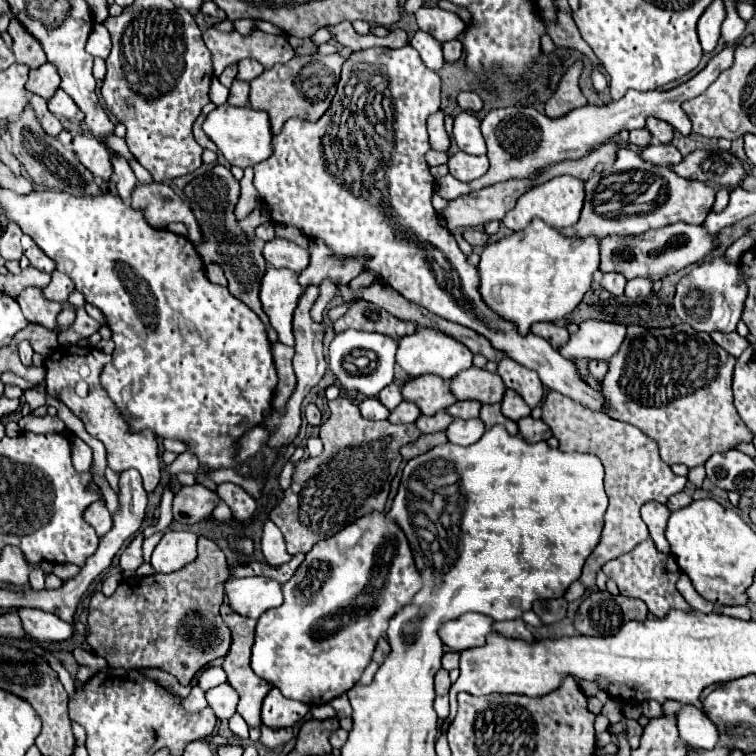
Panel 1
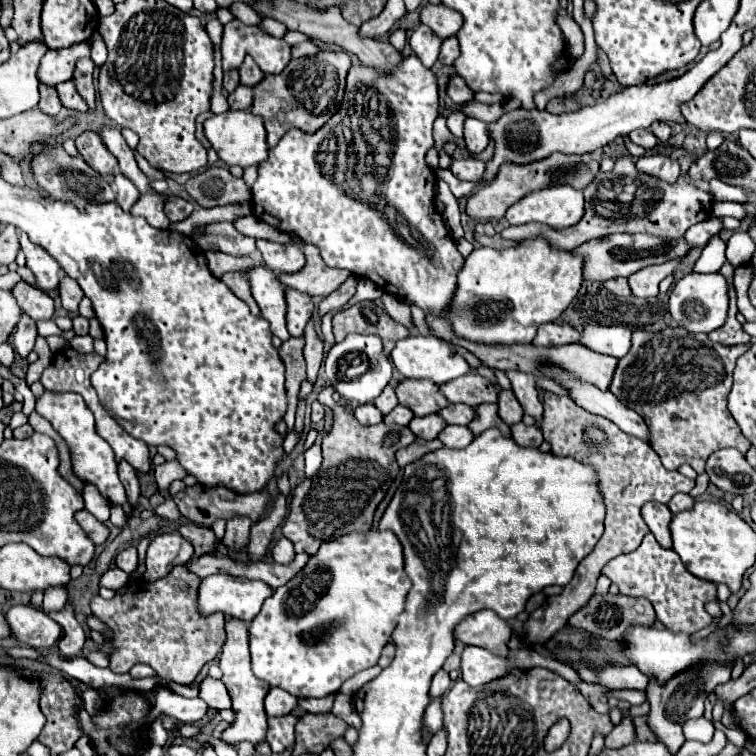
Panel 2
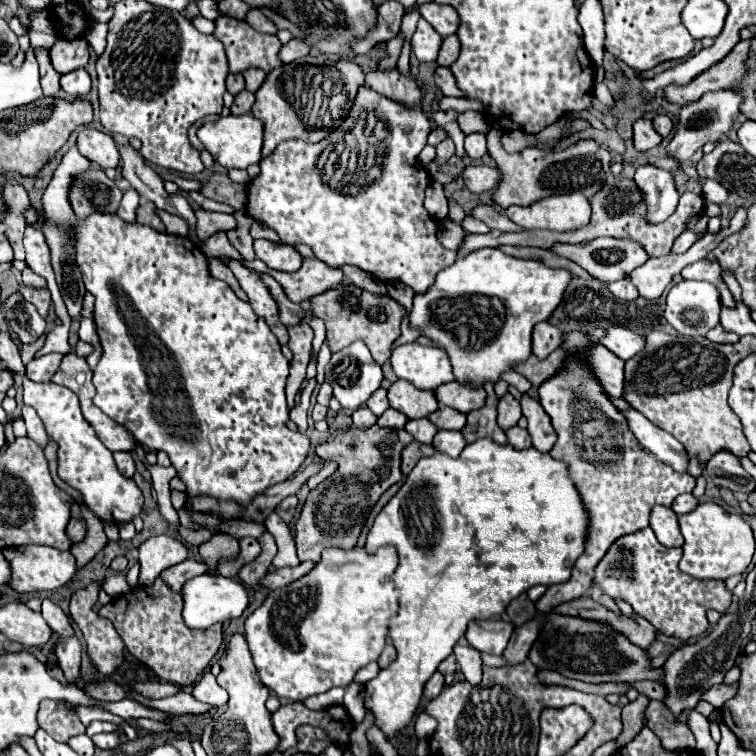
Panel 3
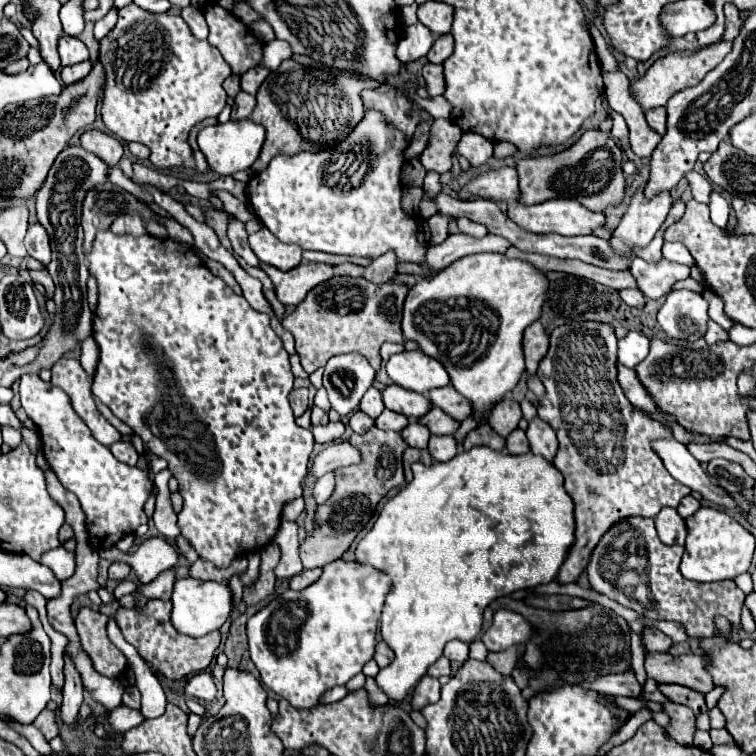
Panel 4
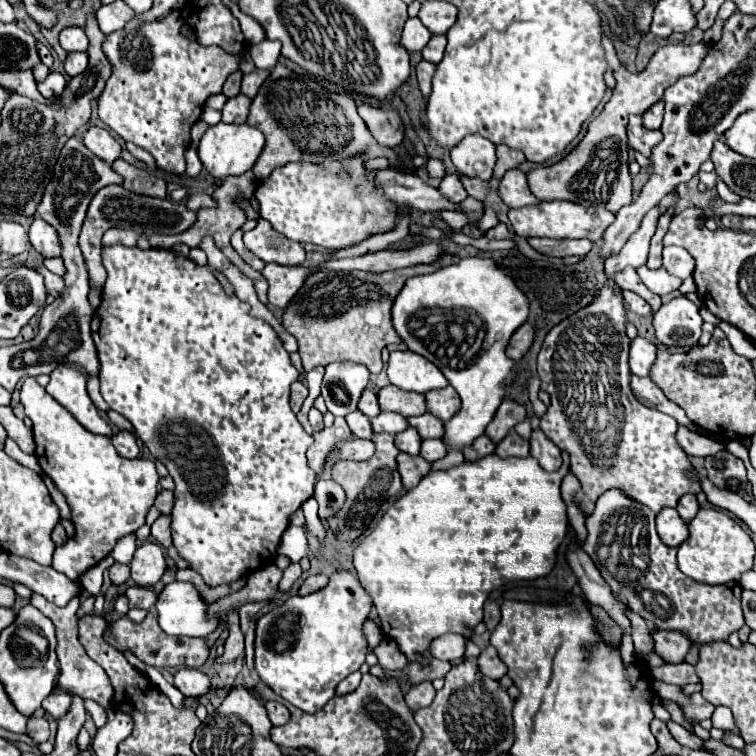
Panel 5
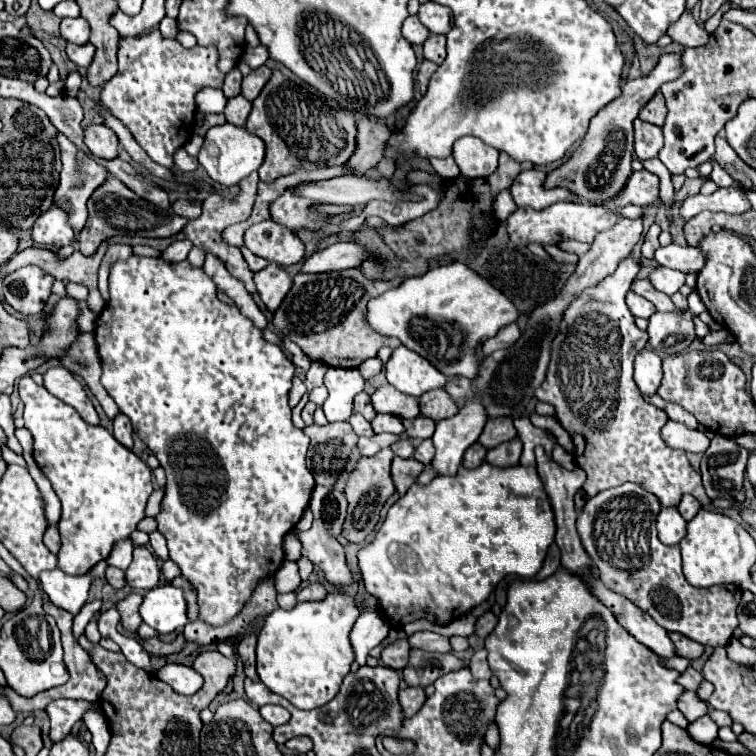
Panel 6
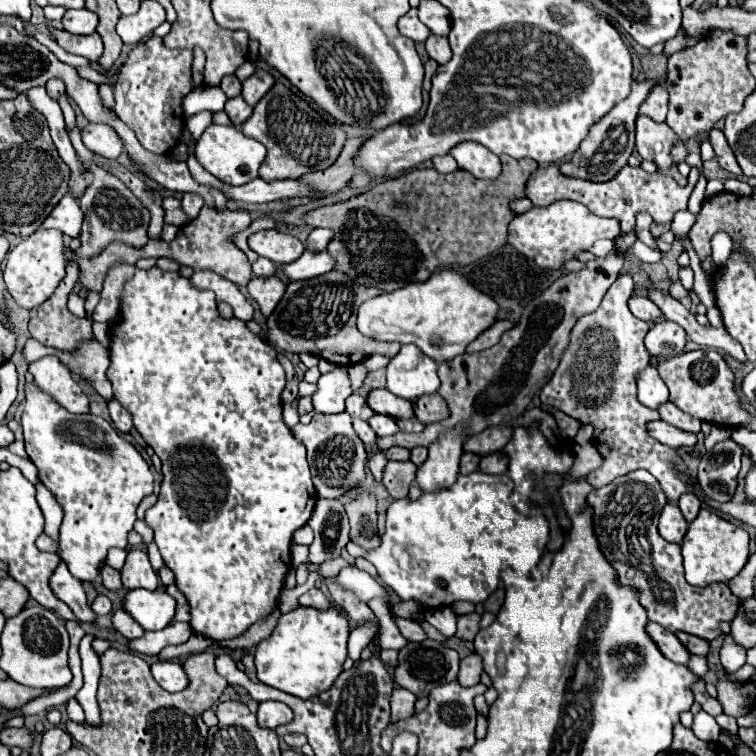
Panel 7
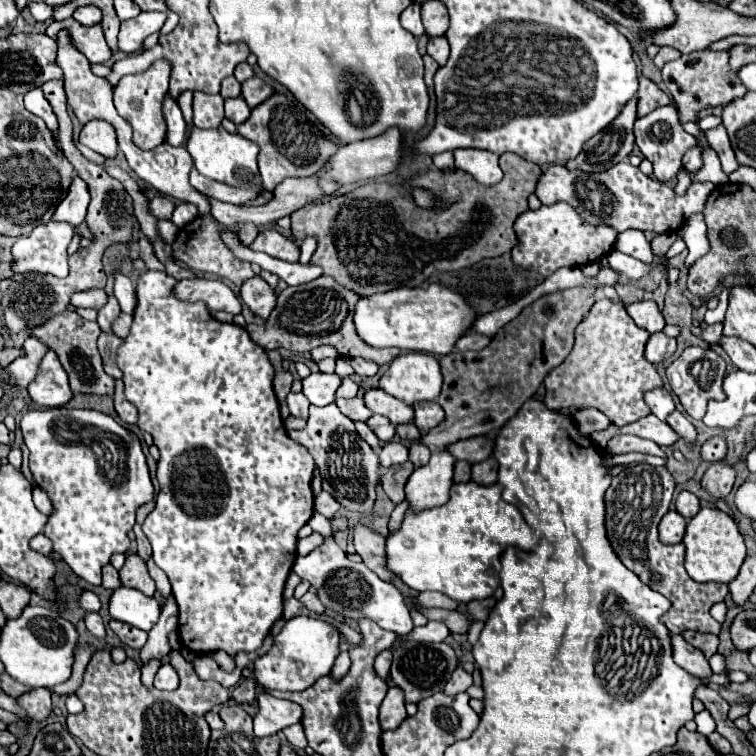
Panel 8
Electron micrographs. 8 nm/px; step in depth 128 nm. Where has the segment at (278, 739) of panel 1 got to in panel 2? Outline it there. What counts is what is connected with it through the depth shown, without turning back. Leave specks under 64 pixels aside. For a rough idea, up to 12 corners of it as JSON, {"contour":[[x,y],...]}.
{"contour":[[294,714],[268,718],[274,754],[294,744]]}

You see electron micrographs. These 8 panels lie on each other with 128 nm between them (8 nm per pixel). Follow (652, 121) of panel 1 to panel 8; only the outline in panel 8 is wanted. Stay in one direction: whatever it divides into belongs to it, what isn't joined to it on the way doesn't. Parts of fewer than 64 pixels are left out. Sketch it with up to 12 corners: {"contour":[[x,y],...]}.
{"contour":[[640,76],[638,116],[670,104],[652,80]]}

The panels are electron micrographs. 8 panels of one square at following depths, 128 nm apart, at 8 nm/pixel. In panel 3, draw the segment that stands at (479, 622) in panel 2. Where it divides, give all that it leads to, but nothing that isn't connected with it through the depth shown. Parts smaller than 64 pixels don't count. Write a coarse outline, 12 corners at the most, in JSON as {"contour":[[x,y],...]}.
{"contour":[[474,620],[466,630],[472,648],[501,656],[514,626]]}

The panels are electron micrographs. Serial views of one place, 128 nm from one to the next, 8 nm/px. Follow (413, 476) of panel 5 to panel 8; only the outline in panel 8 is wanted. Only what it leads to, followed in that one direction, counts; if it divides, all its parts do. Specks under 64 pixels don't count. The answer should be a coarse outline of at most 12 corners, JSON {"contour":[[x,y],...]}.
{"contour":[[398,464],[380,476],[386,496],[394,504],[404,500],[406,480],[414,464]]}

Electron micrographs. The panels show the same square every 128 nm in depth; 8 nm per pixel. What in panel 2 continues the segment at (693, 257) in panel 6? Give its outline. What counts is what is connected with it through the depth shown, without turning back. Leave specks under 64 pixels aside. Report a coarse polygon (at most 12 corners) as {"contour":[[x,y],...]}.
{"contour":[[706,218],[686,232],[692,246],[706,244],[722,230],[722,220]]}

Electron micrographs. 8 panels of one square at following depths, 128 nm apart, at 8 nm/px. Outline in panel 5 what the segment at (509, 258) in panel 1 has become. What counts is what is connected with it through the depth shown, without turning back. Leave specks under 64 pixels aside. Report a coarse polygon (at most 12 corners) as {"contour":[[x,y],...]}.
{"contour":[[492,258],[414,276],[408,350],[462,398],[444,444],[482,436],[512,384],[528,296]]}

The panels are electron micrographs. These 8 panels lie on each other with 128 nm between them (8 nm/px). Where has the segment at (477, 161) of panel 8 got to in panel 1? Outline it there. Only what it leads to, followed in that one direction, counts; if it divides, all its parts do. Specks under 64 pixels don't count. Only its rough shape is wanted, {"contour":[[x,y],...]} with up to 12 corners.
{"contour":[[470,112],[454,118],[452,138],[466,154],[486,154],[480,120]]}

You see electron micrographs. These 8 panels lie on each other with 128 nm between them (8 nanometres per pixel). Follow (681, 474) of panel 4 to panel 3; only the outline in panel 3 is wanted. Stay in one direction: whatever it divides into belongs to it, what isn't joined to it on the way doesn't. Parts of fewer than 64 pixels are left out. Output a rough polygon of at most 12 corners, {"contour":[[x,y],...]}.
{"contour":[[634,408],[622,410],[630,432],[658,460],[686,472],[688,454]]}

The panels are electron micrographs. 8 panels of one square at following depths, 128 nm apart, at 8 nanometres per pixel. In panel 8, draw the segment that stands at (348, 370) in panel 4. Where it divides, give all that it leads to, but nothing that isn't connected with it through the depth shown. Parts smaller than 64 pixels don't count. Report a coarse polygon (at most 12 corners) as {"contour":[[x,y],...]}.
{"contour":[[314,372],[302,380],[314,406],[332,404],[342,384],[338,374]]}

